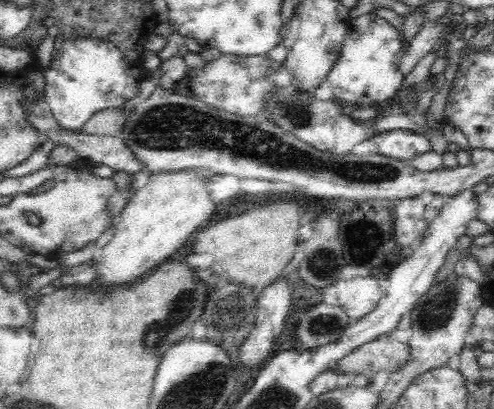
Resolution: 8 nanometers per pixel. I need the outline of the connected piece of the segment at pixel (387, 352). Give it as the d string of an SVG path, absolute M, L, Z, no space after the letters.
M388 334L356 348L351 354L336 363L336 370L340 375L360 375L371 382L378 372L388 371L390 375L394 375L402 371L410 363L410 360L411 346L398 342L393 338L393 334Z

